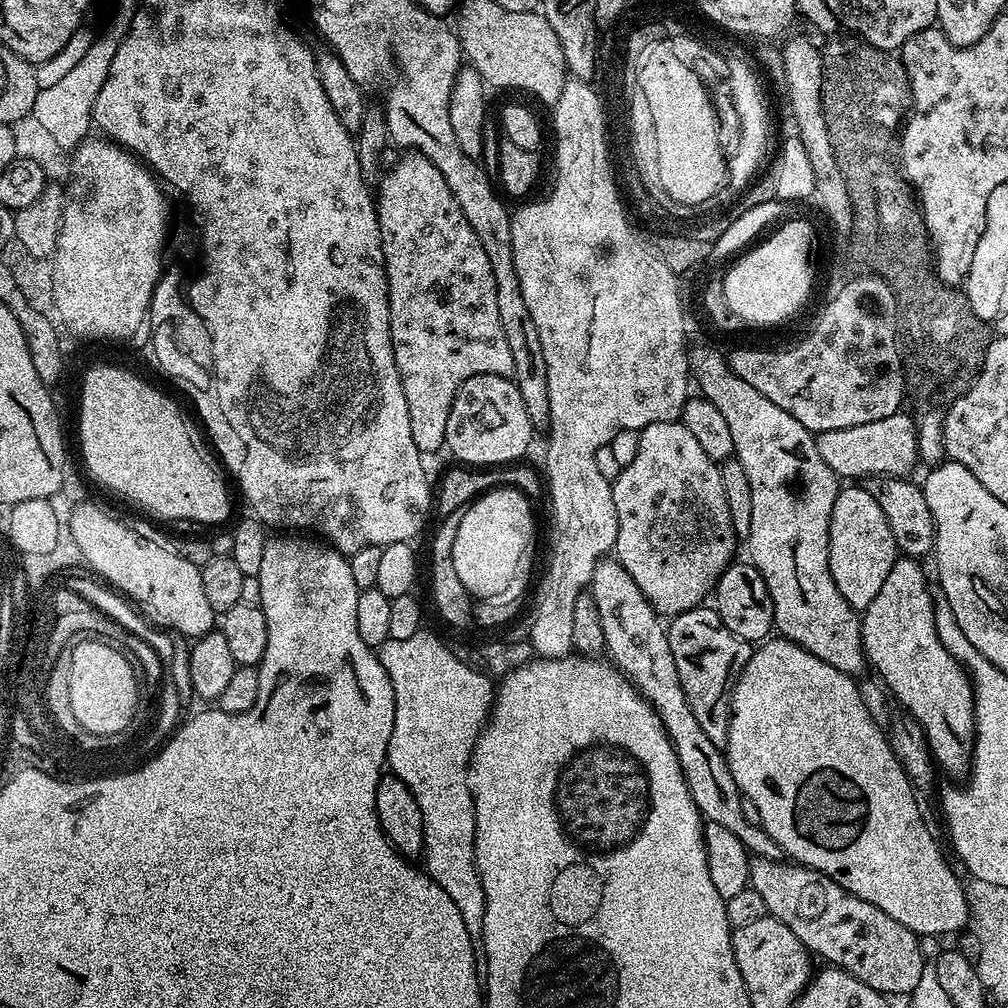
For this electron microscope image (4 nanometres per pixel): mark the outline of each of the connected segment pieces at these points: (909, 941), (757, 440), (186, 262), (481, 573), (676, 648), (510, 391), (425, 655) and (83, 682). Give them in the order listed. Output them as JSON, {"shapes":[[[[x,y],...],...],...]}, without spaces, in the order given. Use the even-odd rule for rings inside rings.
{"shapes":[[[[752,856],[748,861],[748,882],[751,888],[758,890],[762,902],[766,902],[768,915],[790,926],[790,930],[794,930],[794,934],[809,953],[817,957],[820,955],[829,965],[844,969],[854,978],[866,982],[866,986],[892,998],[907,997],[914,990],[914,986],[918,986],[918,978],[922,978],[926,961],[920,953],[921,941],[916,933],[902,926],[902,922],[894,922],[894,918],[878,910],[878,906],[850,894],[842,886],[835,884],[829,876],[815,872],[812,868],[805,868],[803,864]]],[[[693,347],[690,352],[690,372],[694,377],[695,387],[696,384],[700,387],[697,388],[699,395],[703,396],[705,400],[714,402],[714,406],[718,406],[722,418],[726,418],[726,426],[730,426],[730,435],[734,437],[735,459],[746,470],[746,476],[749,478],[750,495],[753,499],[753,513],[751,515],[749,536],[746,539],[746,545],[748,545],[747,559],[762,574],[762,578],[766,582],[766,590],[770,590],[770,602],[774,610],[772,623],[775,631],[783,639],[792,640],[798,646],[810,650],[810,654],[822,658],[822,662],[830,662],[830,666],[842,670],[850,677],[859,677],[859,672],[866,668],[864,643],[860,633],[861,617],[848,605],[846,598],[842,598],[842,594],[838,594],[838,586],[834,586],[834,578],[830,574],[830,566],[828,565],[828,531],[830,530],[830,514],[834,510],[834,502],[838,491],[838,477],[830,470],[830,466],[826,466],[822,454],[818,454],[815,435],[808,432],[806,426],[802,426],[802,422],[798,422],[798,418],[786,414],[786,410],[782,410],[782,406],[774,406],[774,402],[770,402],[770,398],[766,398],[766,394],[758,394],[758,390],[754,390],[754,386],[750,386],[750,382],[742,382],[742,378],[738,378],[738,374],[734,374],[732,369],[729,368],[723,351],[720,353],[715,352],[712,348],[695,349]]],[[[143,160],[145,166],[150,170],[153,184],[156,185],[156,191],[159,192],[162,201],[164,201],[164,231],[160,242],[160,255],[157,261],[161,266],[168,264],[176,264],[161,275],[153,296],[158,299],[158,308],[182,308],[182,312],[195,312],[200,314],[200,308],[196,308],[196,304],[192,304],[192,284],[196,284],[196,280],[200,280],[200,276],[204,276],[204,272],[208,272],[208,252],[202,252],[202,237],[204,233],[200,228],[200,216],[196,216],[196,204],[192,204],[192,192],[188,192],[188,188],[180,188],[180,184],[176,184],[176,180],[172,180],[172,176],[164,176],[164,172],[160,172],[160,168],[156,168],[156,164],[152,164],[152,160]],[[186,294],[186,300],[189,306],[184,304],[176,304],[178,296],[182,298]]],[[[501,486],[476,497],[465,508],[465,517],[454,539],[453,560],[458,578],[473,598],[523,593],[524,576],[532,572],[532,543],[536,540],[536,524],[528,504],[529,497],[519,488]]],[[[697,606],[671,617],[667,625],[670,650],[674,653],[674,667],[678,670],[678,682],[682,682],[682,694],[702,726],[702,734],[721,750],[728,747],[728,731],[732,717],[732,687],[754,651],[749,641],[738,638],[724,625],[715,607]]],[[[482,374],[466,378],[452,400],[450,416],[446,418],[444,448],[457,456],[464,466],[508,466],[528,452],[534,429],[526,418],[522,394],[507,376]]],[[[427,630],[410,634],[410,638],[389,639],[380,645],[378,655],[394,690],[394,726],[386,764],[391,775],[398,777],[410,788],[414,802],[418,802],[418,810],[422,810],[422,860],[428,863],[426,871],[438,887],[446,890],[450,902],[458,906],[458,914],[462,914],[462,922],[466,922],[468,932],[484,930],[484,891],[476,873],[474,858],[476,815],[472,791],[468,785],[468,763],[472,757],[472,747],[492,711],[493,681],[483,672],[460,661],[447,643],[443,644],[434,633]]],[[[84,638],[76,643],[71,645],[70,662],[70,706],[74,710],[74,718],[79,723],[88,724],[89,730],[118,734],[137,715],[134,670],[117,649],[101,639]]]]}

